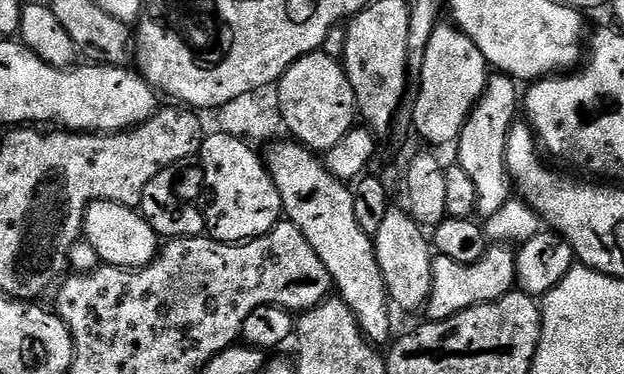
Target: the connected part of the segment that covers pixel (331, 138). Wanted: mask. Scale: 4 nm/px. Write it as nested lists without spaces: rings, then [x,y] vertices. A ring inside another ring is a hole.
[[[321,50],[305,54],[300,60],[293,62],[293,66],[289,66],[289,70],[280,78],[278,87],[284,129],[288,133],[292,132],[295,135],[292,137],[304,148],[309,148],[316,154],[326,154],[330,148],[337,146],[337,142],[341,142],[341,138],[345,138],[345,134],[349,134],[351,128],[356,127],[357,109],[353,86],[342,63],[329,58],[329,54]]]

